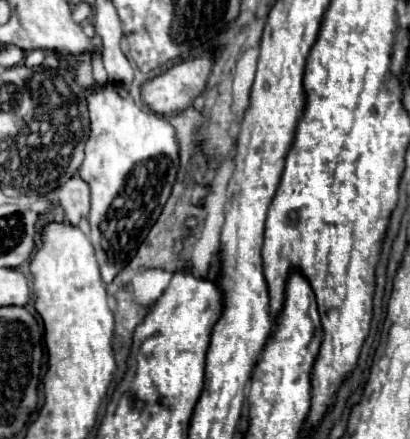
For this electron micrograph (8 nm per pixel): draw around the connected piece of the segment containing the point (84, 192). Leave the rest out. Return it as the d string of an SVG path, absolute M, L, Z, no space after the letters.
M73 175L69 181L65 181L57 197L65 209L65 219L69 223L77 225L79 219L89 213L89 185L85 185L81 177Z

